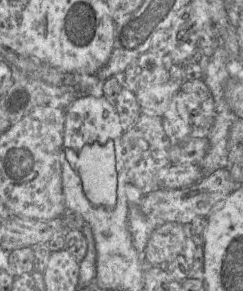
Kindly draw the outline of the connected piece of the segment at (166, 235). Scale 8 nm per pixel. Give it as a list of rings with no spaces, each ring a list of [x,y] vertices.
[[[164,223],[151,233],[143,260],[147,266],[165,267],[176,256],[182,255],[186,240],[186,227],[176,223]]]

